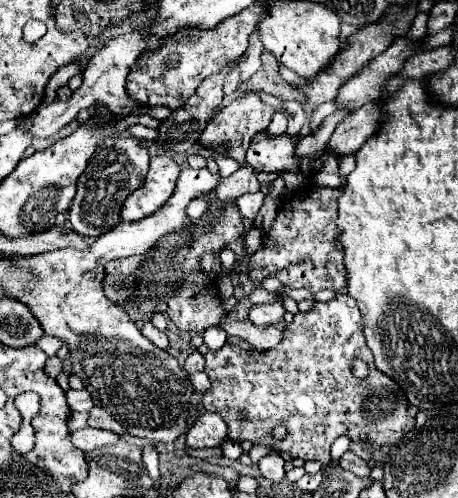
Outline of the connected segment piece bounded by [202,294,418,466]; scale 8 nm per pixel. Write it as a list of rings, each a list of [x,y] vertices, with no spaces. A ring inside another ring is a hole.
[[[338,294],[328,302],[316,302],[316,306],[306,314],[298,312],[294,322],[282,332],[282,342],[272,350],[256,352],[234,344],[224,344],[224,348],[216,352],[210,350],[206,354],[206,374],[210,376],[212,386],[202,396],[202,406],[204,410],[218,412],[224,418],[232,440],[268,444],[288,452],[292,458],[318,460],[322,466],[332,464],[330,446],[338,436],[348,436],[352,442],[368,440],[372,450],[380,450],[386,444],[396,444],[404,434],[412,432],[414,416],[418,412],[418,408],[408,404],[404,390],[374,366],[372,352],[364,340],[360,310],[356,300],[348,294]],[[354,358],[362,358],[370,366],[368,378],[360,380],[350,372],[350,362]],[[276,426],[284,426],[288,436],[274,438],[272,430]]]

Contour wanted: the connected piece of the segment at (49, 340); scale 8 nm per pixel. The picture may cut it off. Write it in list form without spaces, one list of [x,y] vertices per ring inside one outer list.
[[[42,336],[42,338],[36,342],[36,346],[40,346],[48,356],[56,356],[58,348],[62,346],[62,342],[56,340],[56,338],[52,338],[52,336]]]

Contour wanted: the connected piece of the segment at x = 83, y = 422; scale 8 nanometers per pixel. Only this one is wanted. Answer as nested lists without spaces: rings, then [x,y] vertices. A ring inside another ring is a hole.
[[[74,413],[68,421],[68,428],[70,433],[78,431],[88,426],[89,413]]]

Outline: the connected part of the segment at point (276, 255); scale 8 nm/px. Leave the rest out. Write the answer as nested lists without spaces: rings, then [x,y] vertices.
[[[312,184],[312,192],[298,190],[294,196],[290,196],[290,200],[284,202],[278,210],[278,216],[270,230],[268,242],[262,244],[262,248],[250,258],[250,264],[248,264],[250,280],[262,282],[266,276],[278,276],[278,280],[290,288],[306,288],[310,292],[328,288],[328,290],[340,292],[346,286],[346,268],[344,268],[344,250],[342,250],[340,242],[336,240],[336,234],[338,234],[336,200],[338,200],[338,196],[340,196],[340,190],[318,188],[314,184]]]

